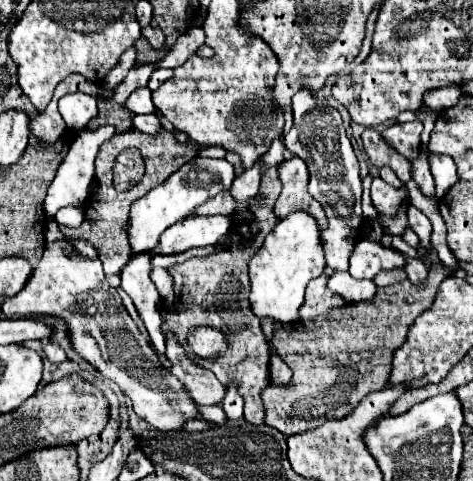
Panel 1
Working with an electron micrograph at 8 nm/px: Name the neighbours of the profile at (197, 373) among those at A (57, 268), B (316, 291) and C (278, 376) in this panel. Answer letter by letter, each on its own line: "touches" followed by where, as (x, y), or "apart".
A: touches (183, 386)
B: apart
C: apart

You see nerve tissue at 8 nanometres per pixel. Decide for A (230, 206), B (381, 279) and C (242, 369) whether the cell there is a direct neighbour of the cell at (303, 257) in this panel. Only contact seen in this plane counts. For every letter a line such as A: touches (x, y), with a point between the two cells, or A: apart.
A: apart
B: apart
C: touches (249, 276)

